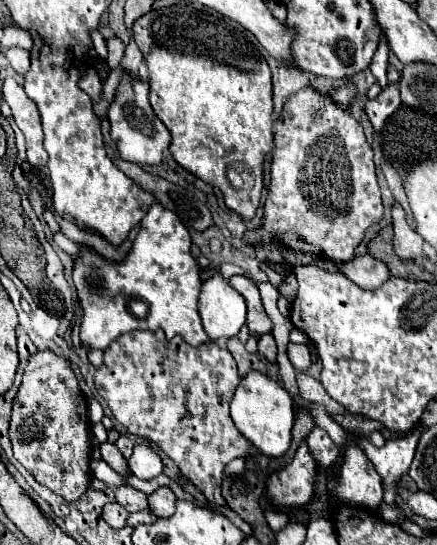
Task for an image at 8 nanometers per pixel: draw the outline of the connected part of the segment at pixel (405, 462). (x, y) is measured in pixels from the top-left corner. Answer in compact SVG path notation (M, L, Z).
M417 429L415 433L411 433L407 437L387 441L381 449L377 449L375 445L371 445L365 437L353 437L353 441L361 443L361 447L367 453L367 457L375 465L375 471L381 475L384 487L383 500L389 504L393 504L395 495L397 495L395 493L395 485L401 481L401 477L411 467L419 435L421 435L421 429Z

